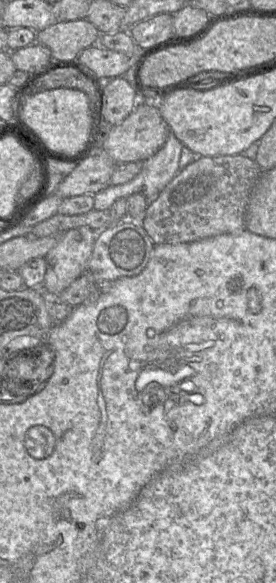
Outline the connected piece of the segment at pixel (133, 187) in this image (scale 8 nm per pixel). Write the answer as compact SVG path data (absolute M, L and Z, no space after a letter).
M169 132L165 144L153 156L142 162L141 171L135 178L122 185L110 185L93 196L94 209L99 211L108 210L117 199L127 198L135 193L143 194L149 206L158 198L176 174L195 160L196 157L172 132Z

